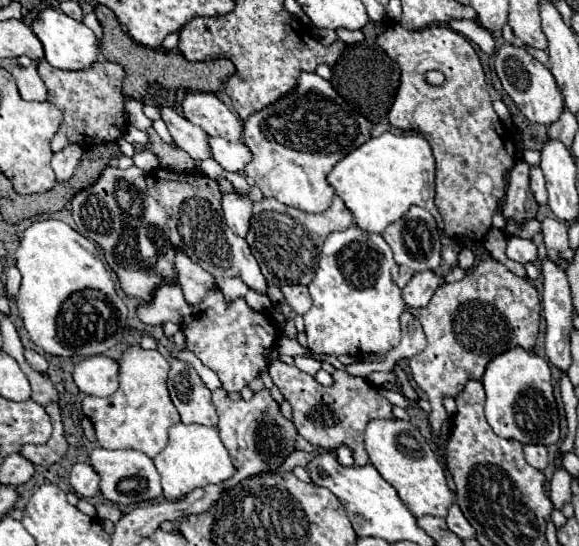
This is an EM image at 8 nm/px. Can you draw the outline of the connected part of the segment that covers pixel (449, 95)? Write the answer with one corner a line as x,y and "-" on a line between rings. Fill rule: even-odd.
391,24
377,36
377,44
401,68
401,84
387,114
391,126
425,136
435,152
435,206
445,222
445,234
483,240
505,196
509,168
513,168
517,158
516,146
507,146
511,142
509,132
491,106
477,52
467,38
447,26
405,30
401,24
-
429,70
443,72
445,82
441,86
429,84
-
479,174
487,174
493,180
491,192
481,192
475,186

